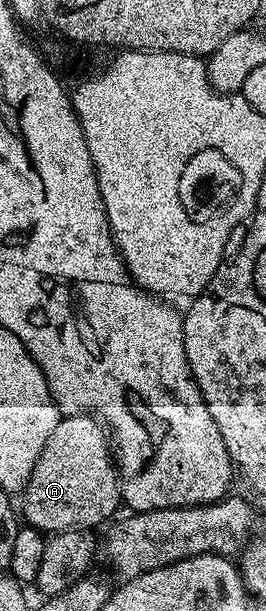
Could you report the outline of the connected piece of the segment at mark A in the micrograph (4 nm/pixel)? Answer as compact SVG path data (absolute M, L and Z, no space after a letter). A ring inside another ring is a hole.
M70 414L59 419L56 430L46 443L46 448L30 471L30 478L24 485L20 500L20 516L31 528L37 528L43 534L68 532L71 530L94 530L114 511L120 508L120 473L112 455L112 444L97 419L86 414Z

